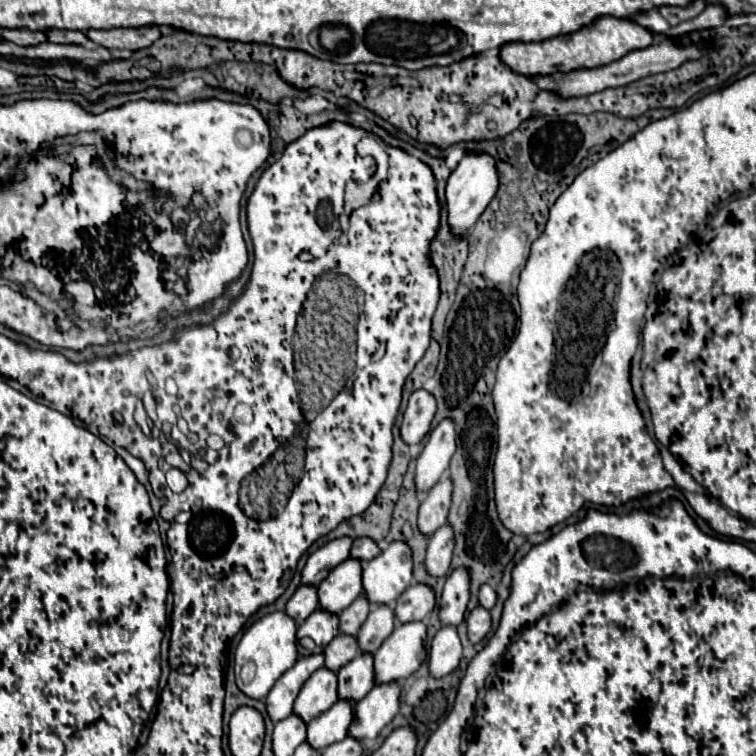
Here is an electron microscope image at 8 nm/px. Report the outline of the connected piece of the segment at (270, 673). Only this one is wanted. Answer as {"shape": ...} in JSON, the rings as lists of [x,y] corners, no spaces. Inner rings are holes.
{"shape":[[[286,612],[266,614],[264,618],[254,622],[244,632],[244,636],[236,648],[236,684],[246,696],[256,698],[256,700],[264,700],[266,694],[270,692],[270,688],[276,684],[276,680],[288,668],[292,668],[296,658],[298,656],[296,656],[296,624],[294,624],[294,620],[290,616],[286,616]],[[246,662],[254,662],[254,666],[256,666],[256,674],[250,682],[244,682],[240,678],[240,670]]]}

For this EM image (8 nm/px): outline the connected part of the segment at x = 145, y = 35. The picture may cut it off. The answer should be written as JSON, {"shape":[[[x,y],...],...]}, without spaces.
{"shape":[[[112,28],[112,30],[92,30],[86,36],[110,50],[142,50],[152,46],[162,34],[158,28]]]}

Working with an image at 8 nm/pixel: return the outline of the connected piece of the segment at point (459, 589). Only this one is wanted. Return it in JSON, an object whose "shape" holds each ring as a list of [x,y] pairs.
{"shape":[[[456,568],[448,578],[440,598],[440,620],[446,626],[458,626],[464,620],[464,612],[468,606],[468,572],[464,568]]]}

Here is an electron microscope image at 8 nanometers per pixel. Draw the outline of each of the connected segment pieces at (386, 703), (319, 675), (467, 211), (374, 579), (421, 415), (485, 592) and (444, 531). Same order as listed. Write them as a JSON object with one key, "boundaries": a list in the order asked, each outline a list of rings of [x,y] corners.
{"boundaries":[[[[398,682],[374,686],[368,696],[354,706],[354,720],[348,728],[348,736],[356,738],[358,742],[366,738],[376,738],[380,730],[396,716],[398,698]]],[[[324,668],[316,670],[300,690],[296,702],[294,702],[294,714],[300,716],[306,724],[320,714],[324,714],[336,700],[336,674],[324,672]]],[[[470,152],[464,154],[462,162],[458,168],[450,174],[448,184],[446,184],[446,206],[448,206],[448,226],[452,236],[456,238],[466,238],[470,228],[476,224],[480,214],[486,210],[490,200],[494,198],[498,190],[498,176],[496,176],[496,166],[494,160],[486,154],[474,156]]],[[[392,542],[384,552],[362,564],[364,596],[370,604],[394,604],[412,584],[412,552],[406,542]]],[[[416,390],[408,400],[408,408],[406,408],[402,424],[400,424],[402,440],[408,446],[422,442],[422,438],[430,432],[434,414],[436,414],[434,396],[428,394],[426,390]]],[[[482,584],[480,592],[478,592],[478,600],[480,600],[482,608],[490,610],[496,604],[496,592],[494,592],[494,588],[490,588],[488,584]]],[[[448,524],[436,532],[436,536],[428,538],[428,550],[426,550],[426,570],[430,576],[440,578],[446,576],[450,570],[450,560],[452,560],[452,528]]]]}

